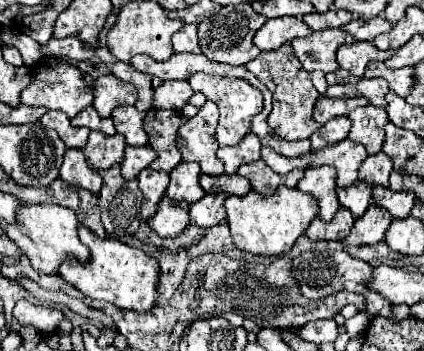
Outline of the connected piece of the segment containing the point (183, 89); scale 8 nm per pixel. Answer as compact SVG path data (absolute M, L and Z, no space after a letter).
M164 82L158 92L154 94L152 108L166 108L166 110L180 110L188 104L194 90L188 82Z

